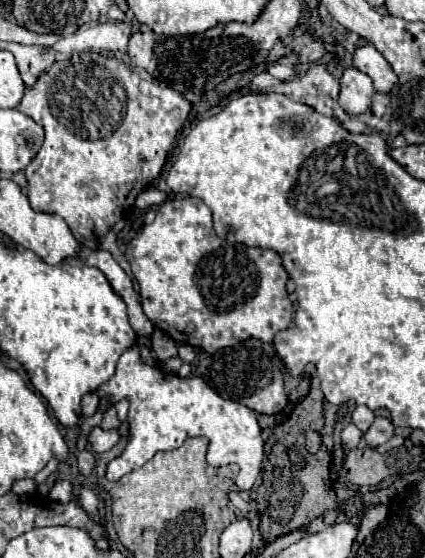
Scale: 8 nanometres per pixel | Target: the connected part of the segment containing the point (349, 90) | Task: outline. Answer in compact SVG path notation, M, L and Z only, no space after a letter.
M349 67L343 71L339 103L347 113L359 115L359 113L369 111L373 93L375 93L373 81L365 73L361 73L355 67Z

